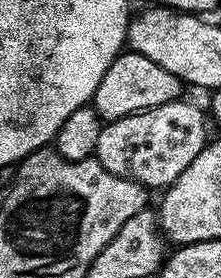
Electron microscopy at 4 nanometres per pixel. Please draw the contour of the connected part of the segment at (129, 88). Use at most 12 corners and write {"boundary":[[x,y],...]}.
{"boundary":[[130,50],[105,70],[93,107],[105,122],[165,106],[185,85]]}

